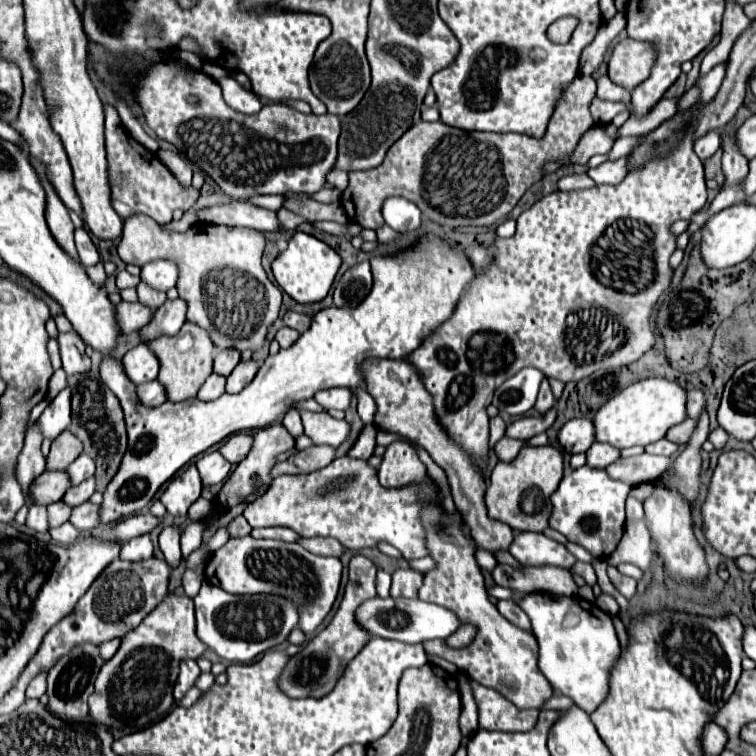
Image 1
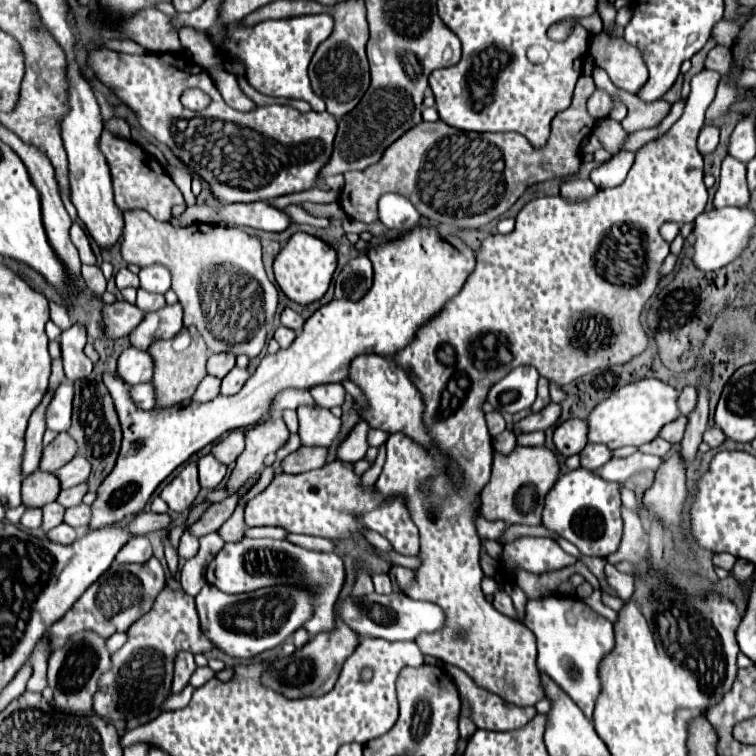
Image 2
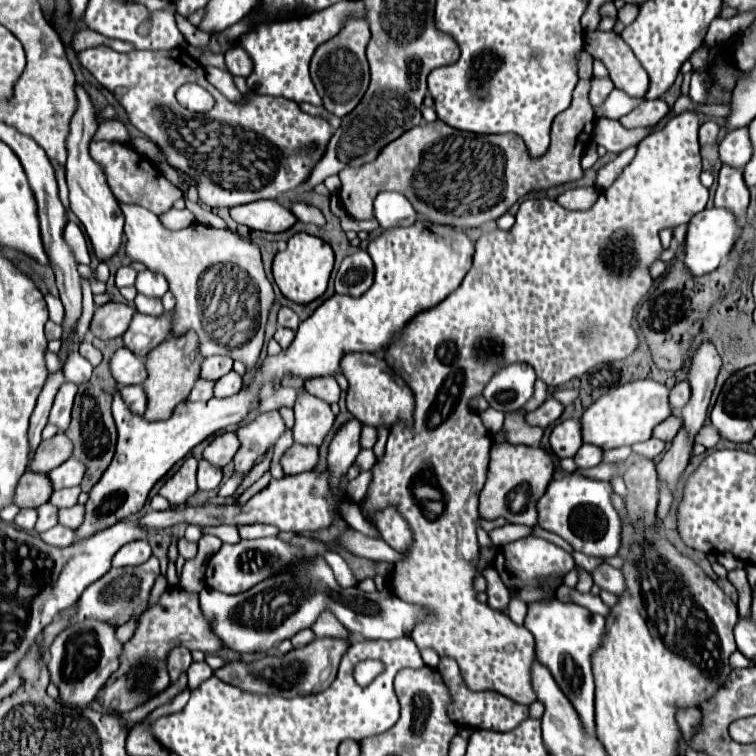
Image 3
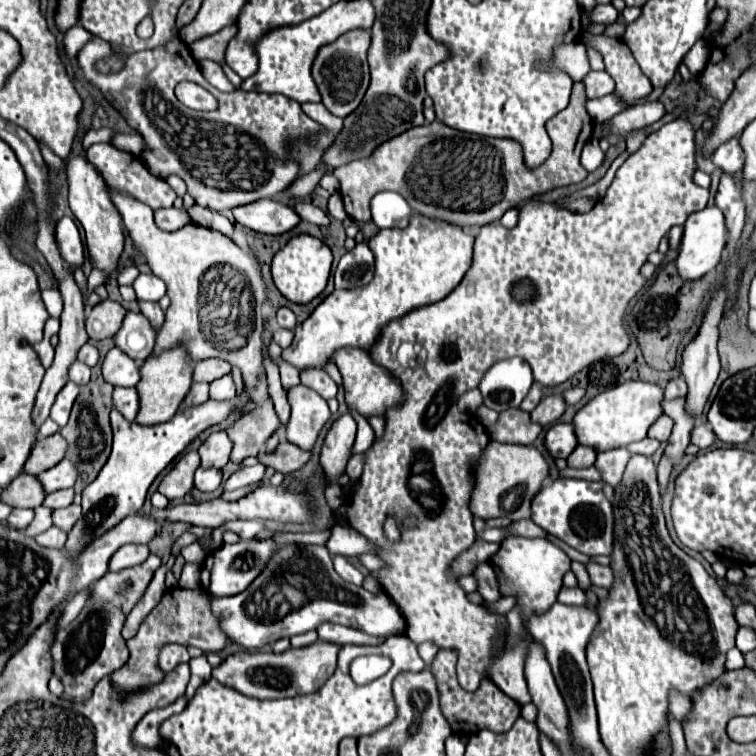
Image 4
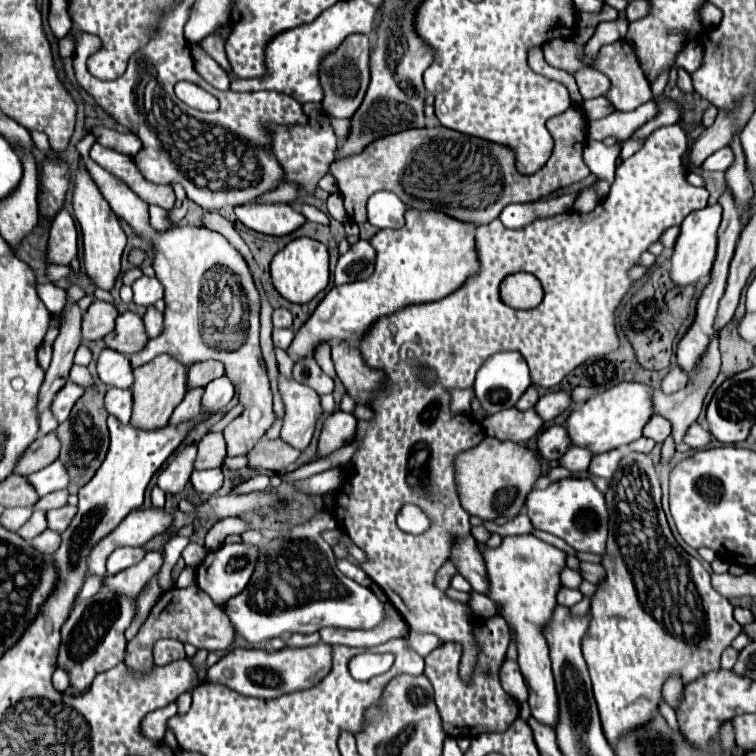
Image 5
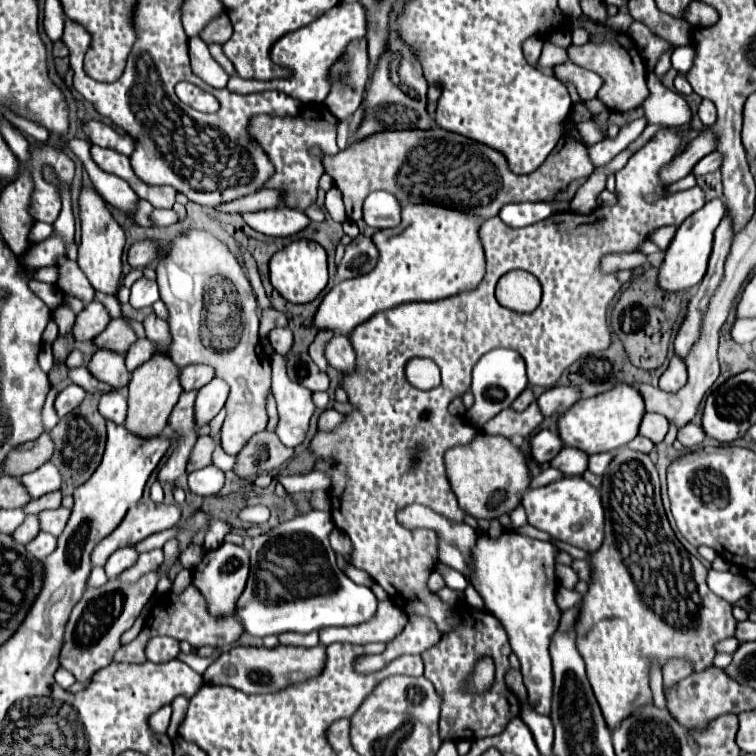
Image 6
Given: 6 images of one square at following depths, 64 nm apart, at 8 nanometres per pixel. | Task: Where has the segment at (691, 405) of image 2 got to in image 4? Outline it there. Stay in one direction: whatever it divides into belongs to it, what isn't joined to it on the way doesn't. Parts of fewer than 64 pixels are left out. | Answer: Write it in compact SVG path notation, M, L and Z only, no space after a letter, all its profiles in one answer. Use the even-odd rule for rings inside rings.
M680 376L680 378L674 378L674 380L670 380L670 382L668 382L668 386L666 386L666 390L664 390L664 394L666 394L666 400L686 398L686 394L688 394L688 388L686 388L686 382L684 382L684 378Z

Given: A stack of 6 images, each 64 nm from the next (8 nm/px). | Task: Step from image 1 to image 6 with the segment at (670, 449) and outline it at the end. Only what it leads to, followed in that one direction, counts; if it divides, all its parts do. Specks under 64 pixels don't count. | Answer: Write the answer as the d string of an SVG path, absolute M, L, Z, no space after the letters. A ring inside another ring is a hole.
M636 436L630 444L628 444L628 448L632 448L632 450L638 450L638 452L644 452L644 454L648 454L652 448L654 448L654 444L652 444L652 440L648 440L648 438L642 438L642 436Z

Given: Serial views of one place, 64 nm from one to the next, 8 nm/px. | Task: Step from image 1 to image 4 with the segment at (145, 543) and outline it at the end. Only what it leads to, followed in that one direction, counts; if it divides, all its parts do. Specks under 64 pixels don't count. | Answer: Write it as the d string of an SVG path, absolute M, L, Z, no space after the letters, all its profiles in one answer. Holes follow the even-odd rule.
M128 544L122 546L112 558L110 558L110 570L124 570L142 564L150 556L150 550L146 544Z

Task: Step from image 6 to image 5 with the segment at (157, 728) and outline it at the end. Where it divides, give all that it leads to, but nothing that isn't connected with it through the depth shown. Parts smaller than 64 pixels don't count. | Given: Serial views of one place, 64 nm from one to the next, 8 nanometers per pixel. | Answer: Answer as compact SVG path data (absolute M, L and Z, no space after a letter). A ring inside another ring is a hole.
M176 702L160 708L160 710L154 710L154 712L148 712L142 720L142 734L150 740L162 740L164 738L164 732L166 732L166 722L168 718L172 718L174 714L178 712L178 706Z

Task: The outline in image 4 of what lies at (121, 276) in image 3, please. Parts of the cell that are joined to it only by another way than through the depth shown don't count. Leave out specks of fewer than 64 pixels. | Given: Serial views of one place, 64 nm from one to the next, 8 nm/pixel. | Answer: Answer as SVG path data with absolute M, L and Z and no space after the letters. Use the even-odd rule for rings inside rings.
M128 266L128 268L122 268L122 272L118 274L118 284L120 286L130 286L134 280L138 277L140 272L136 266Z

